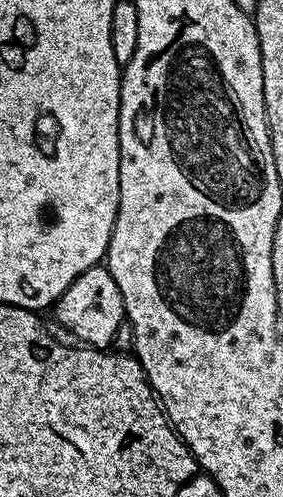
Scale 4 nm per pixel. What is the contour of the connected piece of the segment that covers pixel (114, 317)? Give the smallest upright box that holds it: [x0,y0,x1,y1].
[53,264,125,347]

